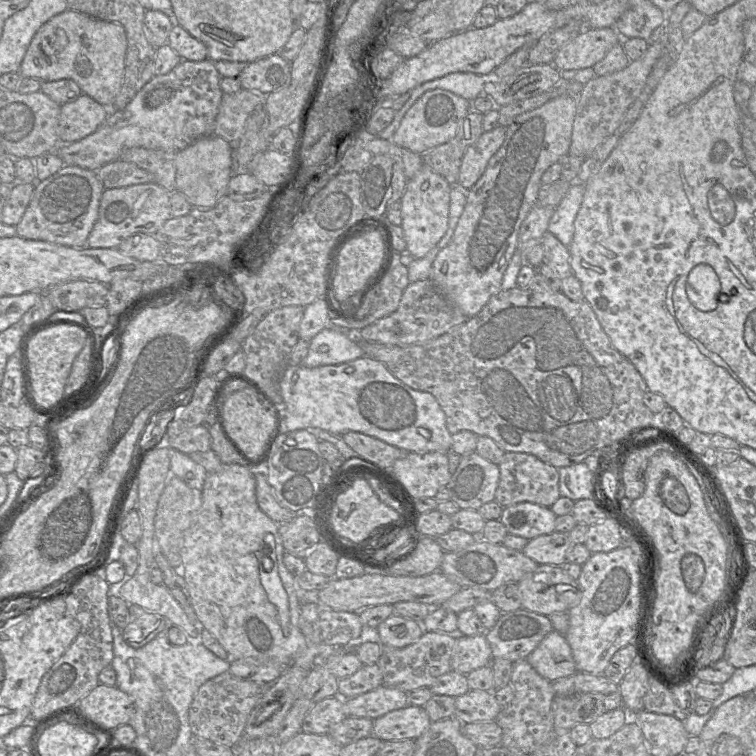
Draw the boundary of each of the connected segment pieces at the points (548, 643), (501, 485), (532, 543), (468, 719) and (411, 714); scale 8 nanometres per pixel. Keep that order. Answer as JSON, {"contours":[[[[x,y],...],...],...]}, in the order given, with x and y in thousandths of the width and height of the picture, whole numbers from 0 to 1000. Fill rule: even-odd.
{"contours":[[[[733,833],[718,844],[696,873],[712,892],[728,902],[763,889],[747,840]]],[[[668,598],[659,616],[661,634],[655,651],[655,663],[664,671],[688,664],[704,664],[729,671],[741,657],[738,619],[718,611],[709,603],[690,598]]],[[[731,702],[698,714],[690,730],[712,747],[743,749],[755,721],[751,705]]],[[[620,913],[602,923],[599,947],[612,958],[655,954],[663,938],[653,914]]],[[[538,933],[493,952],[492,974],[512,981],[553,978],[571,956],[558,934]]]]}

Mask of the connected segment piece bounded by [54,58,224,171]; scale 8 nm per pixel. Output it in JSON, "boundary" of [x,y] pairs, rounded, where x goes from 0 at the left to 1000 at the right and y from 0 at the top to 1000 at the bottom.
{"boundary":[[[275,77],[262,82],[241,79],[224,97],[205,99],[164,144],[146,146],[146,152],[124,176],[97,189],[79,189],[71,201],[86,218],[130,226],[177,194],[239,200],[267,181],[283,179],[296,124],[291,115],[292,104]]]}

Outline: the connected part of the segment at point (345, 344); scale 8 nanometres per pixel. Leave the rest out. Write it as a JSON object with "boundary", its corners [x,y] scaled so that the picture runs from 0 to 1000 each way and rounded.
{"boundary":[[[433,433],[409,451],[407,468],[399,483],[407,487],[429,483],[447,483],[474,475],[481,470],[481,464],[471,447],[462,444],[458,438]]]}

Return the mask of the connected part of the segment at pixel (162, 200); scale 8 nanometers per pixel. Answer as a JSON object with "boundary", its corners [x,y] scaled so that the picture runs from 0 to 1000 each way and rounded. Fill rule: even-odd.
{"boundary":[[[205,241],[139,250],[132,265],[130,288],[114,325],[148,329],[156,328],[164,317],[180,308],[205,311],[228,287],[225,259],[226,255]]]}

